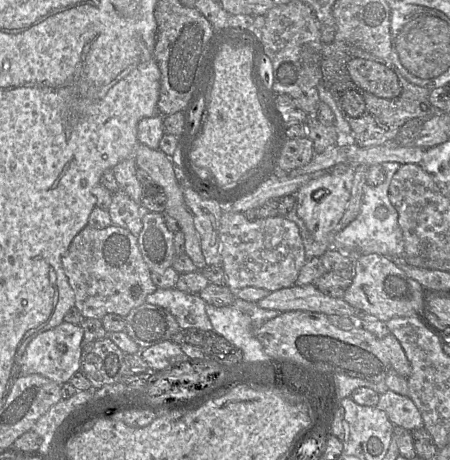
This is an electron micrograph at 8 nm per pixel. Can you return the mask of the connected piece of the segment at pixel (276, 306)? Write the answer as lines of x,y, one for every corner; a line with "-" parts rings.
314,284
294,285
271,292
256,302
259,307
280,312
310,311
325,315
354,316
364,313
340,298
322,293

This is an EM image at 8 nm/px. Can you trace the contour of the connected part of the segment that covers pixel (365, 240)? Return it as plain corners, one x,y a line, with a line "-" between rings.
384,162
381,165
386,176
385,181
374,187
367,185
365,182
360,212
351,223
335,234
332,248
354,257
365,254
379,254
402,261
405,254
403,233
398,223
398,213
388,197
390,182
401,164

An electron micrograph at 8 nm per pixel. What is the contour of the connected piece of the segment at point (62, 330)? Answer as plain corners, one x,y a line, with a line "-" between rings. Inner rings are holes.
63,321
58,326
35,335
27,344
20,360
20,375
38,374
59,385
80,371
83,330
79,325

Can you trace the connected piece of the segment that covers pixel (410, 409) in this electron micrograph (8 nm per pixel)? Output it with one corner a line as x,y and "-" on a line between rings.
388,390
380,395
376,407
387,414
394,426
403,427
410,432
424,428
421,413
408,396

